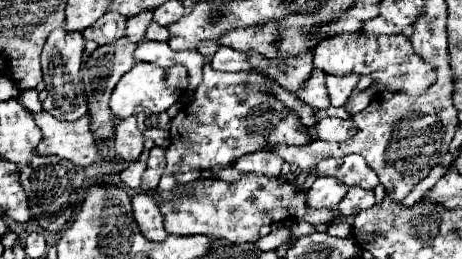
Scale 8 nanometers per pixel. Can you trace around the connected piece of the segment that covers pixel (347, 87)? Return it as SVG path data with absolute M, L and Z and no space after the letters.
M329 74L327 76L327 90L329 90L331 106L343 106L343 102L351 94L351 90L357 86L359 78L361 78L359 74L347 74L347 76Z

